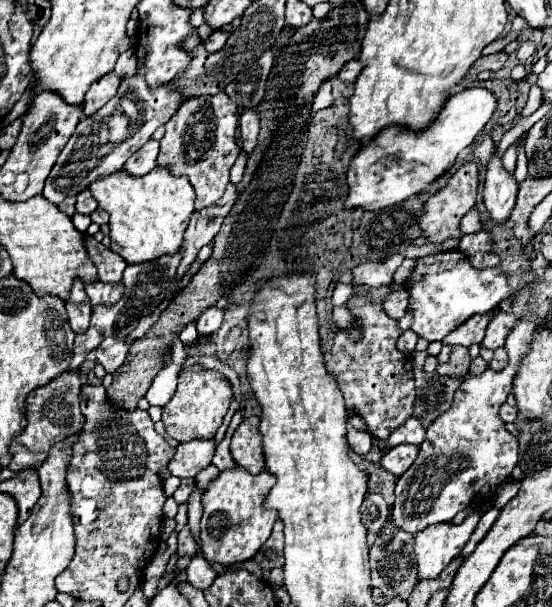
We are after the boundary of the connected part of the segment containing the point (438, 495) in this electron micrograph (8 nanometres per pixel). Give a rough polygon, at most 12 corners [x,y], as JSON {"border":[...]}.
{"border":[[534,316],[502,372],[468,376],[396,482],[392,522],[416,534],[490,500],[518,464],[498,410]]}

